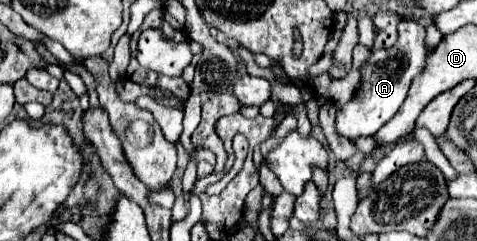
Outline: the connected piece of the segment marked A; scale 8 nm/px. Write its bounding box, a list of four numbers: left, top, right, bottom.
[336,21,430,141]

